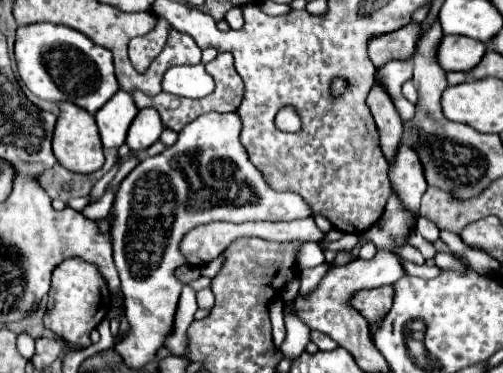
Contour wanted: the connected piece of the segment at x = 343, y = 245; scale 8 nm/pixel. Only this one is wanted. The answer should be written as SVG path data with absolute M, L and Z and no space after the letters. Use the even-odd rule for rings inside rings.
M343 234L341 240L337 240L333 244L327 244L327 248L333 246L333 250L351 250L353 246L357 246L357 238L359 238L357 234Z

